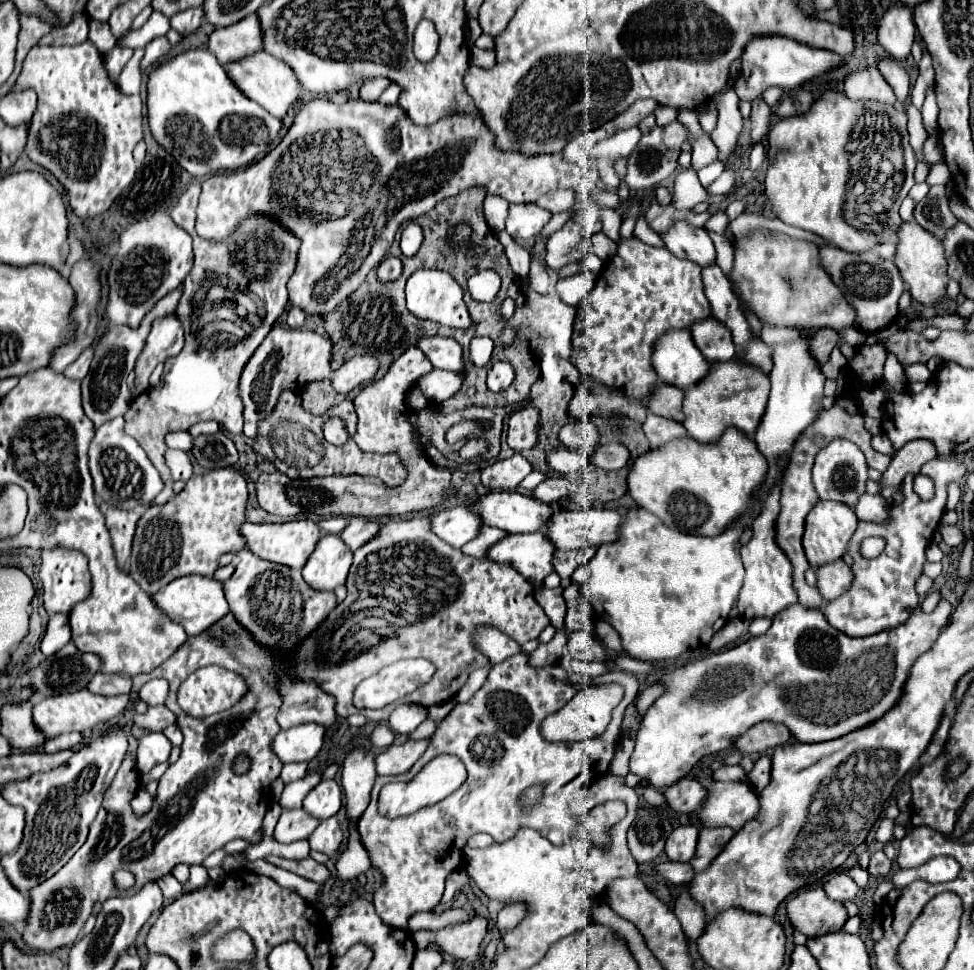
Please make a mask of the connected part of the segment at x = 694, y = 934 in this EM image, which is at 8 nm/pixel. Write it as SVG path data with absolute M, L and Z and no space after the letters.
M685 888L679 892L679 896L675 898L675 906L673 912L677 916L677 920L681 922L683 932L691 938L697 940L703 932L705 926L705 910L699 902L695 902L693 898L685 898Z

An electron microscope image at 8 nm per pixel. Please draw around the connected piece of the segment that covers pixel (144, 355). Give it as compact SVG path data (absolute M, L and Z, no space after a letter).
M175 316L155 320L151 334L147 338L147 344L141 350L137 364L135 364L137 388L147 390L149 388L149 376L155 370L155 366L165 362L171 356L177 356L181 352L183 344L185 344L183 326Z

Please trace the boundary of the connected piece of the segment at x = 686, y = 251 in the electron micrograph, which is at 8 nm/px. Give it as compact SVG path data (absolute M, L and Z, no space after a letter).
M677 220L669 230L659 236L665 242L665 248L677 258L691 260L699 266L715 262L715 248L711 238L703 228L697 228L687 220Z

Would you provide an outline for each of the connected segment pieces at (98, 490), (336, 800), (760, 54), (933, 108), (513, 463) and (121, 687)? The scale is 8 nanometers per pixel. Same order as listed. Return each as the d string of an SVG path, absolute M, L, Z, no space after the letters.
M113 418L97 428L95 438L89 446L89 470L93 476L93 488L99 502L107 502L121 510L135 510L153 502L153 498L165 488L155 466L149 462L141 446L125 434L123 418Z
M321 780L303 800L303 810L319 820L337 814L341 808L341 788L335 780Z
M757 38L757 42L749 42L749 46L745 48L741 62L743 62L743 70L741 70L741 78L735 80L735 90L739 100L753 102L767 88L773 86L779 86L785 92L793 92L801 88L805 82L839 68L841 64L845 64L845 58L829 50L809 48L807 44L801 44L791 38Z
M933 86L927 88L925 92L925 104L923 104L923 124L925 124L925 130L929 134L937 134L937 104L935 104L935 92L933 92Z
M511 456L507 460L499 460L481 470L483 486L491 490L515 490L517 484L531 472L531 464L521 456Z
M95 674L89 680L87 690L93 692L93 694L101 694L101 696L129 694L131 680L129 678L121 678L121 676L113 676L113 674Z

